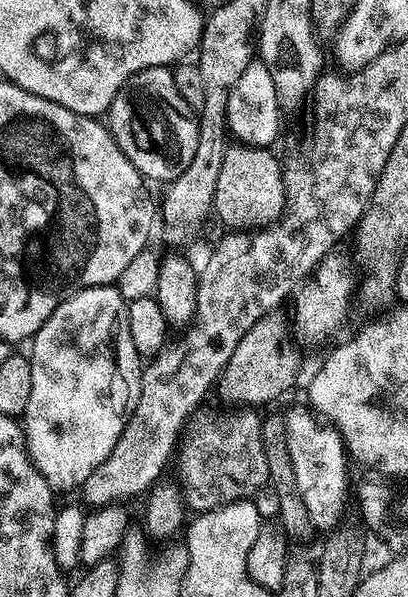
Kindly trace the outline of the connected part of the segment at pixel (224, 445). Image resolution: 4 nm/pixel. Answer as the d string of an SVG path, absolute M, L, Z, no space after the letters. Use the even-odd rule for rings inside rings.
M257 412L225 413L229 414L217 414L202 422L194 421L180 439L179 484L190 511L204 512L232 502L244 502L269 486L267 456L263 456L262 415Z

